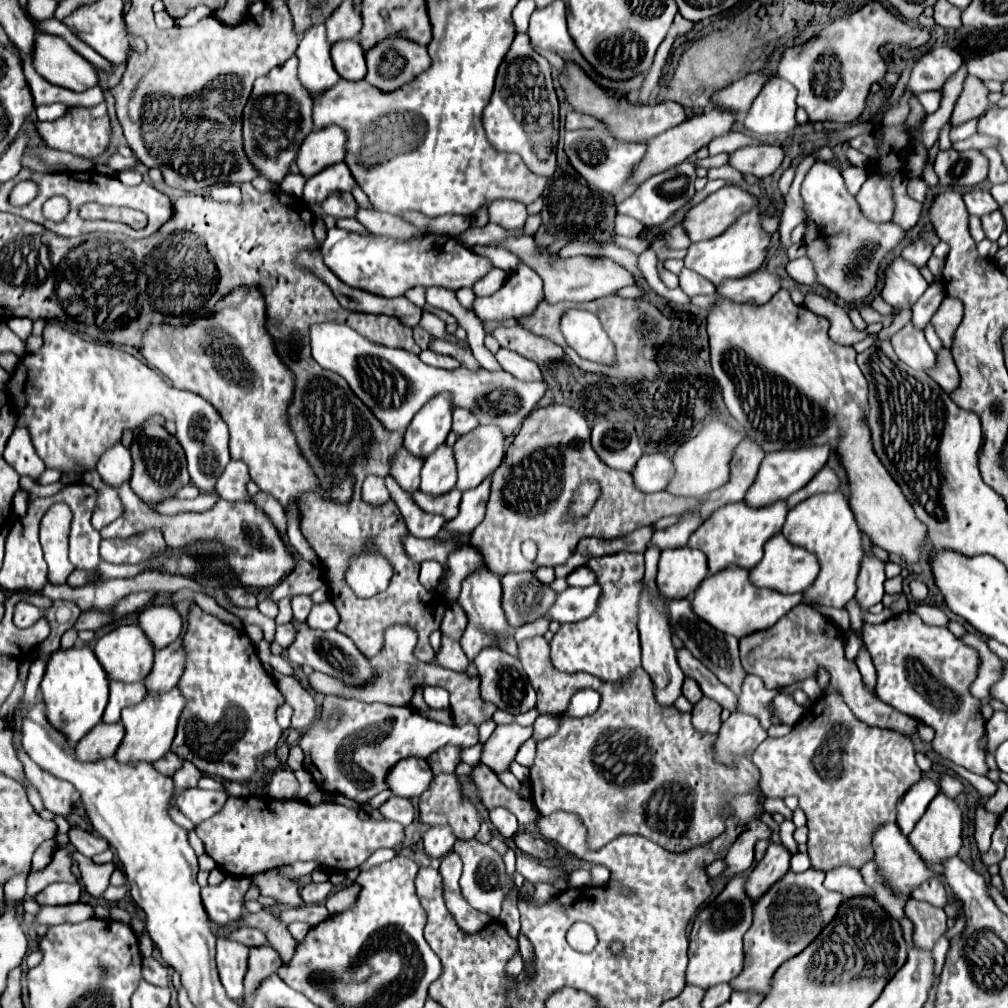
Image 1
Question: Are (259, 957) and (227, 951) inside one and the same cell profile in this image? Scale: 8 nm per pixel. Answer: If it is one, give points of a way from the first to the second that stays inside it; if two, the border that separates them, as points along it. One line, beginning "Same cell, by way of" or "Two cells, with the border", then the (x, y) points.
Two cells, with the border (244, 1001), (244, 978), (247, 972), (249, 949)

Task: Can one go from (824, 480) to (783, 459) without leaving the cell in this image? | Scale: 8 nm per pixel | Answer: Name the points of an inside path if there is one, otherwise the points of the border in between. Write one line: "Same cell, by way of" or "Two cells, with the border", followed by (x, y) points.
Two cells, with the border (786, 501), (792, 494), (795, 494), (808, 484), (826, 465)

